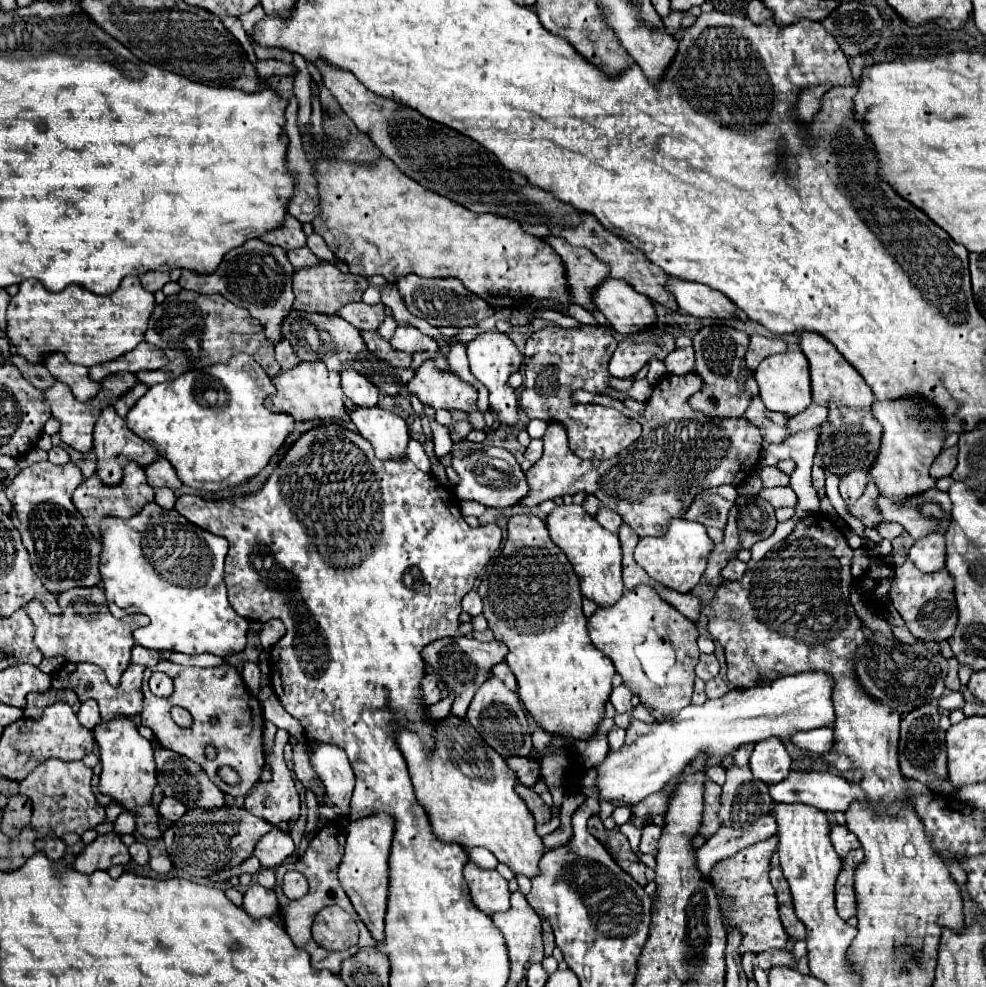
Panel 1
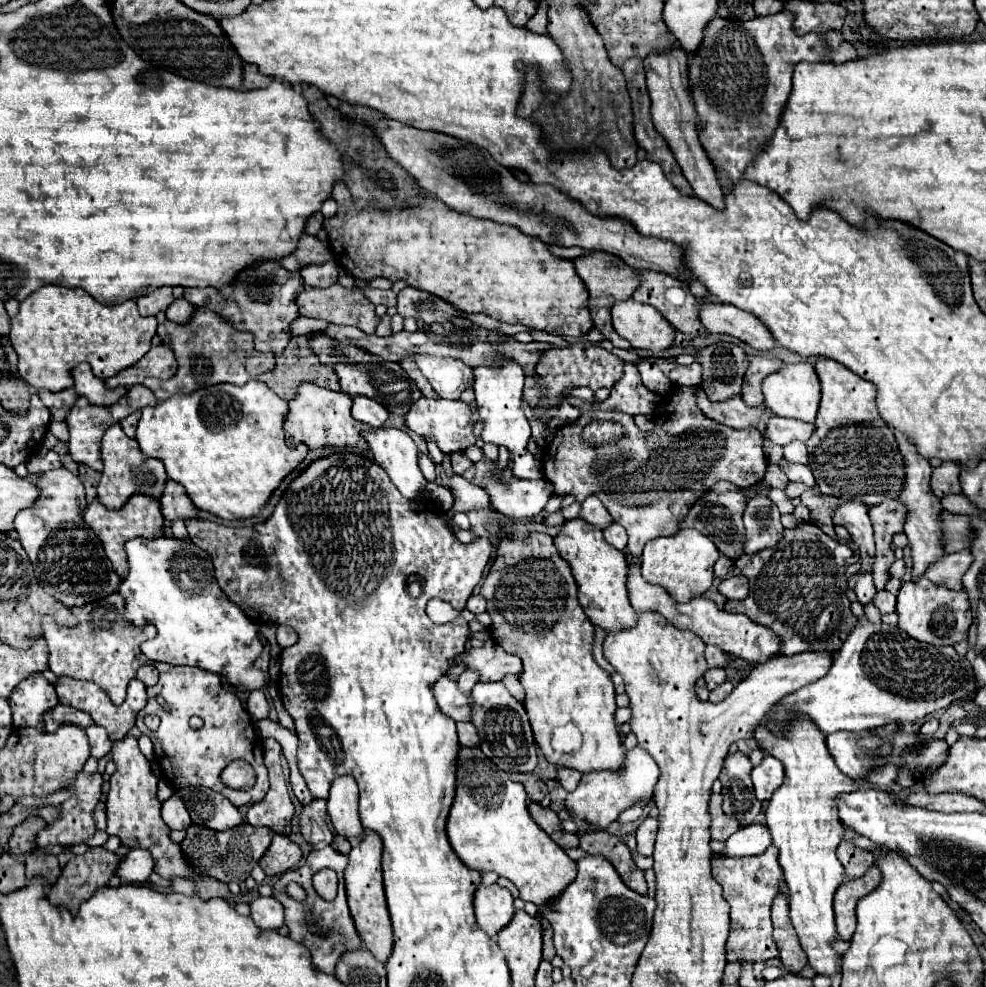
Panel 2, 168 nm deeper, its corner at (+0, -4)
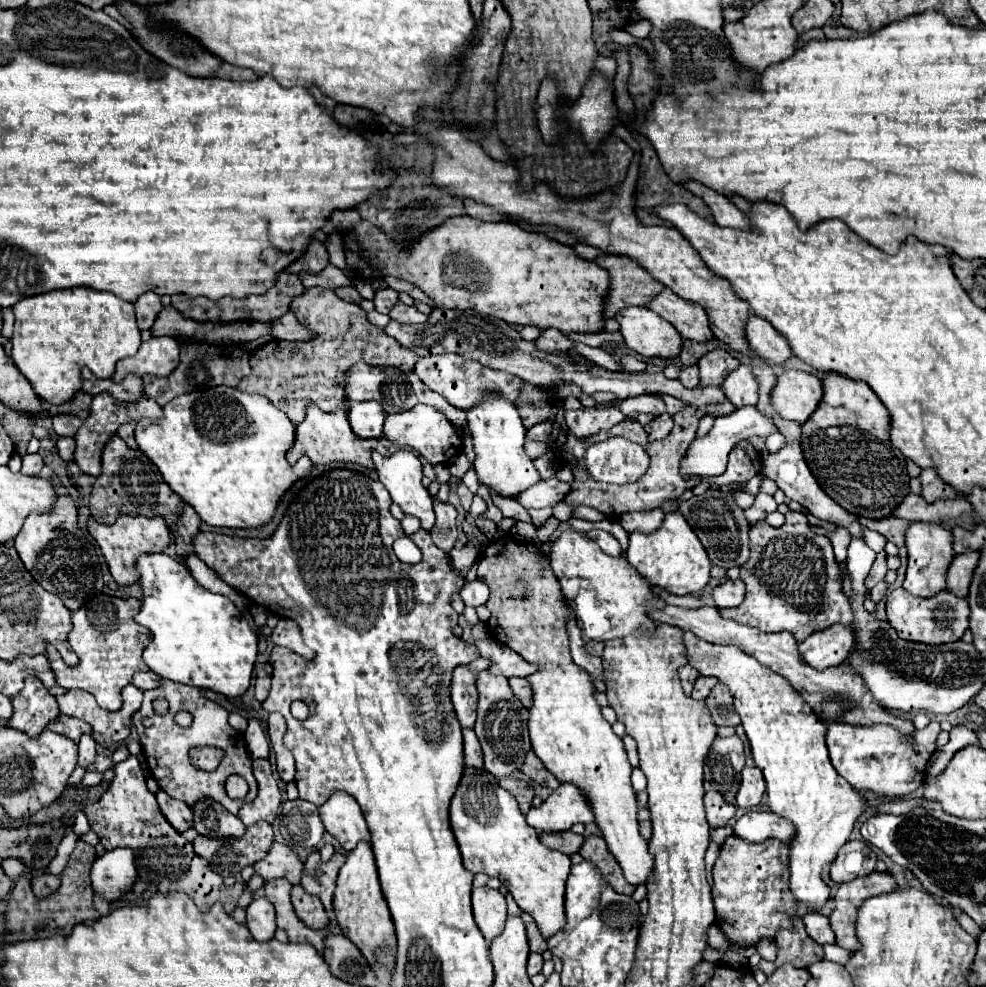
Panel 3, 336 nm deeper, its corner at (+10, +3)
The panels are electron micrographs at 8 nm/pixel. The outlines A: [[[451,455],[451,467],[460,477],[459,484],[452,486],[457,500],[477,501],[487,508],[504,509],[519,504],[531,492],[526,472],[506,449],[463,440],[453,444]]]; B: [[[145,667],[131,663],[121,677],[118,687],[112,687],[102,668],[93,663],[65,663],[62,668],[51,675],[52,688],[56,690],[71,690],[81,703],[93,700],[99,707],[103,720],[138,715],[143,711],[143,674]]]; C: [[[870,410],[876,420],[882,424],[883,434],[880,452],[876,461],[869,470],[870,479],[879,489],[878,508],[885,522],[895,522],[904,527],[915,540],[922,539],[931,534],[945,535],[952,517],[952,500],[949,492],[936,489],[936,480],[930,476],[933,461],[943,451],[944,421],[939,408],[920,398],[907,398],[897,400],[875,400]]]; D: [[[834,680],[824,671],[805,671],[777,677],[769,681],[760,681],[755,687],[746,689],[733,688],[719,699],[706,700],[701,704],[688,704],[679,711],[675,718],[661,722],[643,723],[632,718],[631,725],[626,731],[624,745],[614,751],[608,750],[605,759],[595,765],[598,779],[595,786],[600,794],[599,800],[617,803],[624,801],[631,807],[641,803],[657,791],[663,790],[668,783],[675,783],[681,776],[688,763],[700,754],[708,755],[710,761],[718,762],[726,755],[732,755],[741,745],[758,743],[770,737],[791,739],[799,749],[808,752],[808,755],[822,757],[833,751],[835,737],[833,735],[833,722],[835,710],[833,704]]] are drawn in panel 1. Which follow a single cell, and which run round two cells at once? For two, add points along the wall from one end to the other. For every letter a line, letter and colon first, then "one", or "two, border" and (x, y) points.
A: one
B: one
C: two, border (934, 488), (919, 492), (906, 498), (901, 503), (895, 503), (880, 494)
D: two, border (832, 727), (819, 726), (809, 730), (797, 731), (790, 738)

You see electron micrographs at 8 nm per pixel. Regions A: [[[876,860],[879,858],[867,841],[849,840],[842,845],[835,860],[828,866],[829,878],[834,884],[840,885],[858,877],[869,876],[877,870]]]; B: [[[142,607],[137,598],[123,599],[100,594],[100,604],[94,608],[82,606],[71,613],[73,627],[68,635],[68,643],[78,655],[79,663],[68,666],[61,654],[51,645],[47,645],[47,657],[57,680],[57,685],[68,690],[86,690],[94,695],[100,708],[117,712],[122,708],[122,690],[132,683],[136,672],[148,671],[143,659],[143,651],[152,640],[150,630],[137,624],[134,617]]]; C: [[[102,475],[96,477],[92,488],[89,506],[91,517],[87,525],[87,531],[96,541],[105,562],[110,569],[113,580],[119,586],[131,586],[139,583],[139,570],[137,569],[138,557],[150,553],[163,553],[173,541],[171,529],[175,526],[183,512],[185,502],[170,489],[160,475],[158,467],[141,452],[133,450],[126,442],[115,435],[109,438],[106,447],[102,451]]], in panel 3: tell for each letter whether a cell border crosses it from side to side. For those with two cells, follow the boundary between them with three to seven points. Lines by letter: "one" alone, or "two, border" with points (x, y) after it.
A: one
B: one
C: two, border (91, 517), (110, 524), (121, 514), (157, 516), (170, 529)

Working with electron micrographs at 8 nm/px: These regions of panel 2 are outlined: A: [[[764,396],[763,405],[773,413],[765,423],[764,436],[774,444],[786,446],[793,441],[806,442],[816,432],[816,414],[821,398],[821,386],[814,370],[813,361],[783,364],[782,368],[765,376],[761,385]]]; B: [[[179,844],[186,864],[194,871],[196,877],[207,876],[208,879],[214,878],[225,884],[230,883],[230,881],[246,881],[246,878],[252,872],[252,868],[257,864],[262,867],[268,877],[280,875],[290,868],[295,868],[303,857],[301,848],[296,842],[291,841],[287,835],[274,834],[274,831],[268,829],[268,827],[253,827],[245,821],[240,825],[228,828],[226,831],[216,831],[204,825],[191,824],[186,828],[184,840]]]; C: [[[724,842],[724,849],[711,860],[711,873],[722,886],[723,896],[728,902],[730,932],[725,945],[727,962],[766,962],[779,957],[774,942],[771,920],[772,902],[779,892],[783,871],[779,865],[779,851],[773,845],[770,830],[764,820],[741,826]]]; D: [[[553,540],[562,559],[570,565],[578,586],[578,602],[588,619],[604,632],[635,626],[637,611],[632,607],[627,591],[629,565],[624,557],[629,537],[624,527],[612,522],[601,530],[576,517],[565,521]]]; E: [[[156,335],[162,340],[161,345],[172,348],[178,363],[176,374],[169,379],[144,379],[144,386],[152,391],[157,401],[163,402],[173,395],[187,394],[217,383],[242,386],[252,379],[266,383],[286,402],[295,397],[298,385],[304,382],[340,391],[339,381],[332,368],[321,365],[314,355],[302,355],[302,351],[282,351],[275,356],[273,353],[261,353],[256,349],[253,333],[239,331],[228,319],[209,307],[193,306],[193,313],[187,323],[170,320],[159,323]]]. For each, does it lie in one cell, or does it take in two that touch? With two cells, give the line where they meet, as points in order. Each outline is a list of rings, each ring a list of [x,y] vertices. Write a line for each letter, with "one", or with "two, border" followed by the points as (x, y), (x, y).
A: two, border (773, 416), (798, 418), (813, 423)
B: two, border (274, 834), (267, 849), (257, 861), (258, 863)
C: two, border (772, 844), (755, 855), (720, 856)
D: two, border (603, 530), (603, 537), (617, 549), (624, 552)
E: two, border (275, 356), (273, 367), (256, 378)

